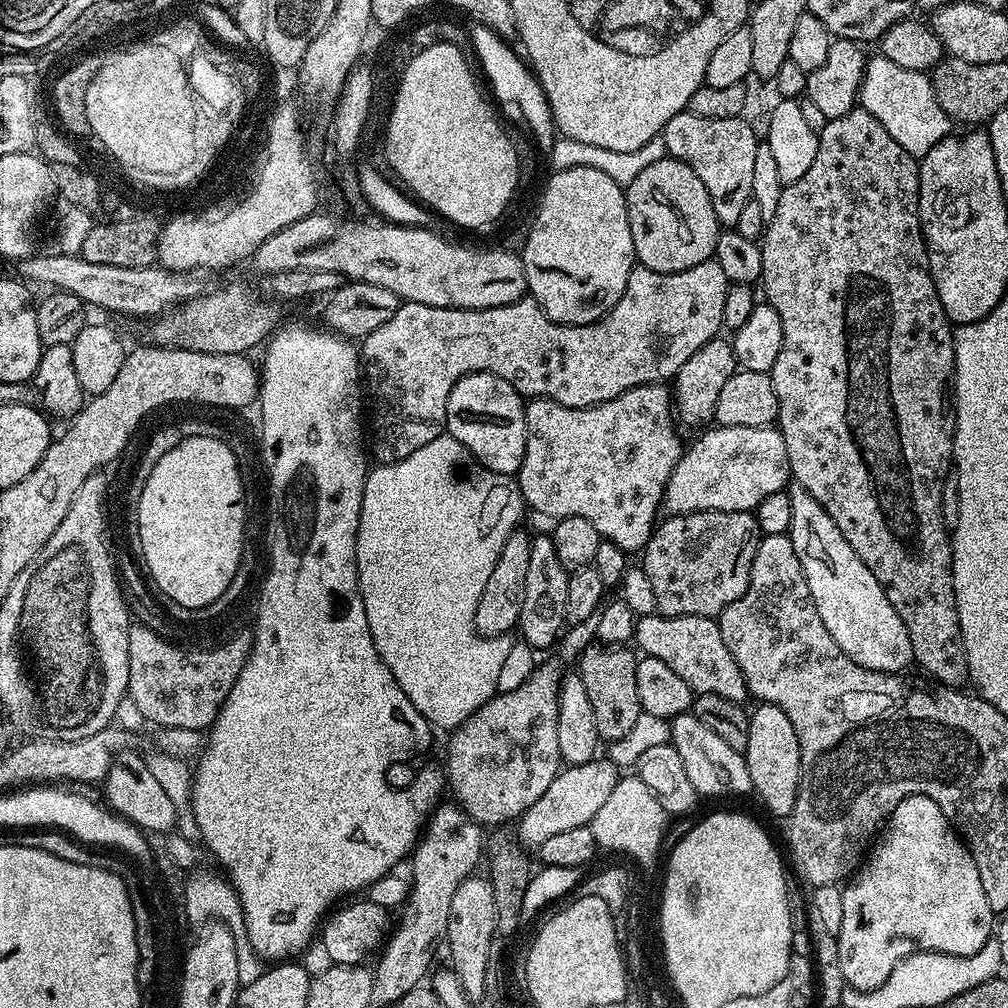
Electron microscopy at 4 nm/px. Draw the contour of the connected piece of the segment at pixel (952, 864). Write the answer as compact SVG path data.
M908 796L902 802L898 802L898 806L894 806L894 810L883 825L878 839L871 845L866 859L842 888L842 926L837 948L838 964L841 966L845 985L858 992L873 992L875 988L882 986L882 982L886 982L894 966L898 966L900 960L905 960L913 952L941 952L947 956L969 956L978 954L978 950L982 950L982 946L986 946L986 942L993 939L993 936L994 914L990 910L990 905L986 903L986 894L982 891L982 878L978 878L978 866L968 853L968 845L960 839L956 829L946 818L946 814L942 814L942 810L930 798Z

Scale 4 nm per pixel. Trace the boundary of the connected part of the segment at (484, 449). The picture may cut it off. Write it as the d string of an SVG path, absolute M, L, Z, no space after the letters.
M471 372L450 390L444 423L447 435L453 436L482 466L503 476L515 477L526 454L525 397L506 378L489 372Z

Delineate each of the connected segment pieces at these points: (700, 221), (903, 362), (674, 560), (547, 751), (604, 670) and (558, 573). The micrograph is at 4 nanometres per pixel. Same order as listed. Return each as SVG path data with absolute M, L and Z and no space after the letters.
M671 158L654 162L654 166L646 166L646 170L626 186L626 195L630 238L634 238L636 258L643 267L655 272L681 272L715 257L722 226L714 214L714 202L710 202L710 194L706 194L706 186L702 186L698 174L694 174L690 166Z
M855 106L844 116L828 120L824 125L826 125L825 128L823 129L821 127L818 132L820 138L818 142L818 154L814 154L814 162L810 165L810 170L806 170L806 174L802 174L802 178L798 178L798 182L783 185L781 197L778 199L778 208L774 211L772 220L767 221L762 243L760 244L762 266L764 267L762 285L764 284L764 292L768 295L765 297L767 303L772 304L774 310L778 310L778 314L782 318L782 350L778 350L778 362L774 362L770 373L774 382L774 394L778 394L778 406L780 407L778 429L782 438L785 440L786 453L789 454L791 479L799 487L809 492L822 506L822 510L826 510L826 514L830 514L830 518L834 518L834 526L838 526L838 530L842 530L842 538L846 538L846 542L850 542L854 554L858 554L858 558L862 558L862 562L866 562L870 574L874 574L874 578L878 578L878 582L882 586L886 598L890 598L890 606L894 606L898 618L902 618L902 626L906 626L906 634L910 634L913 661L917 665L920 663L936 679L933 681L937 685L946 688L963 689L965 687L964 683L967 685L970 677L968 675L968 663L966 662L966 650L962 642L960 619L958 618L958 610L956 609L954 582L952 581L952 541L950 539L950 528L949 525L944 525L944 479L947 476L949 479L950 473L954 468L952 463L952 438L956 434L956 413L954 411L953 401L950 399L950 385L953 383L954 373L956 371L956 351L954 350L954 328L948 319L946 310L942 310L942 302L938 298L938 290L932 281L932 271L928 269L928 245L924 243L924 232L920 229L920 165L917 157L906 154L906 150L902 150L902 146L898 146L898 142L894 142L894 138L890 138L890 134L886 134L886 130L882 130L882 124L880 121L875 120L874 114L868 113L864 107Z
M751 511L692 512L665 520L665 524L663 521L653 531L647 546L642 549L642 567L646 578L650 578L650 586L654 586L656 612L661 616L719 617L726 606L742 598L748 589L754 554L762 539L755 515Z
M556 662L542 663L518 688L497 693L451 733L446 756L446 780L455 803L477 824L496 828L519 819L549 789L561 771L561 750L558 748L558 702L564 670Z
M591 646L578 659L578 674L586 694L590 694L590 706L594 706L594 726L598 726L601 741L611 742L623 738L634 727L640 711L638 686L636 685L635 651L627 652L624 646Z
M551 535L531 537L530 566L526 570L526 598L522 598L522 614L518 632L524 643L533 650L548 648L557 643L558 637L565 631L566 621L566 586L570 575L558 562L558 552L554 550Z

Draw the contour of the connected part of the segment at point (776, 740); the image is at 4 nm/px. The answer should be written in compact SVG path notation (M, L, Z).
M757 703L748 718L748 737L744 761L750 770L752 792L760 795L760 800L776 816L787 818L792 815L794 802L798 798L802 754L798 746L798 734L790 726L790 718L773 704Z

